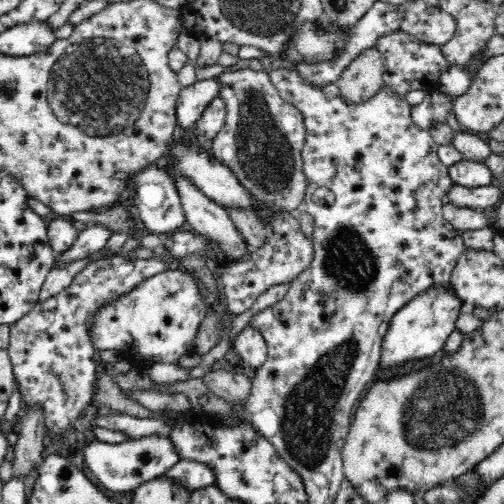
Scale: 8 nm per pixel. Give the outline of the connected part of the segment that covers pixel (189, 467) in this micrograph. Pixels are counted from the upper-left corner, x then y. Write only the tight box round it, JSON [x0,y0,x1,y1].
[166,460,218,491]

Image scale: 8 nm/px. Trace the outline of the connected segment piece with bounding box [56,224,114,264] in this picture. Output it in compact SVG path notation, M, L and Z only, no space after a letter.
M94 224L79 232L74 244L66 251L57 255L57 264L74 262L84 257L92 256L102 250L108 239L114 234L113 230L103 224Z

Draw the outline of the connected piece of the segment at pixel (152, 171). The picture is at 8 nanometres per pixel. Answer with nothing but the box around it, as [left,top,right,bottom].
[132,165,187,234]

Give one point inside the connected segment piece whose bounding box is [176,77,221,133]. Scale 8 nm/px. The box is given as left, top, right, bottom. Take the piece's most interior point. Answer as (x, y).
(195, 97)

